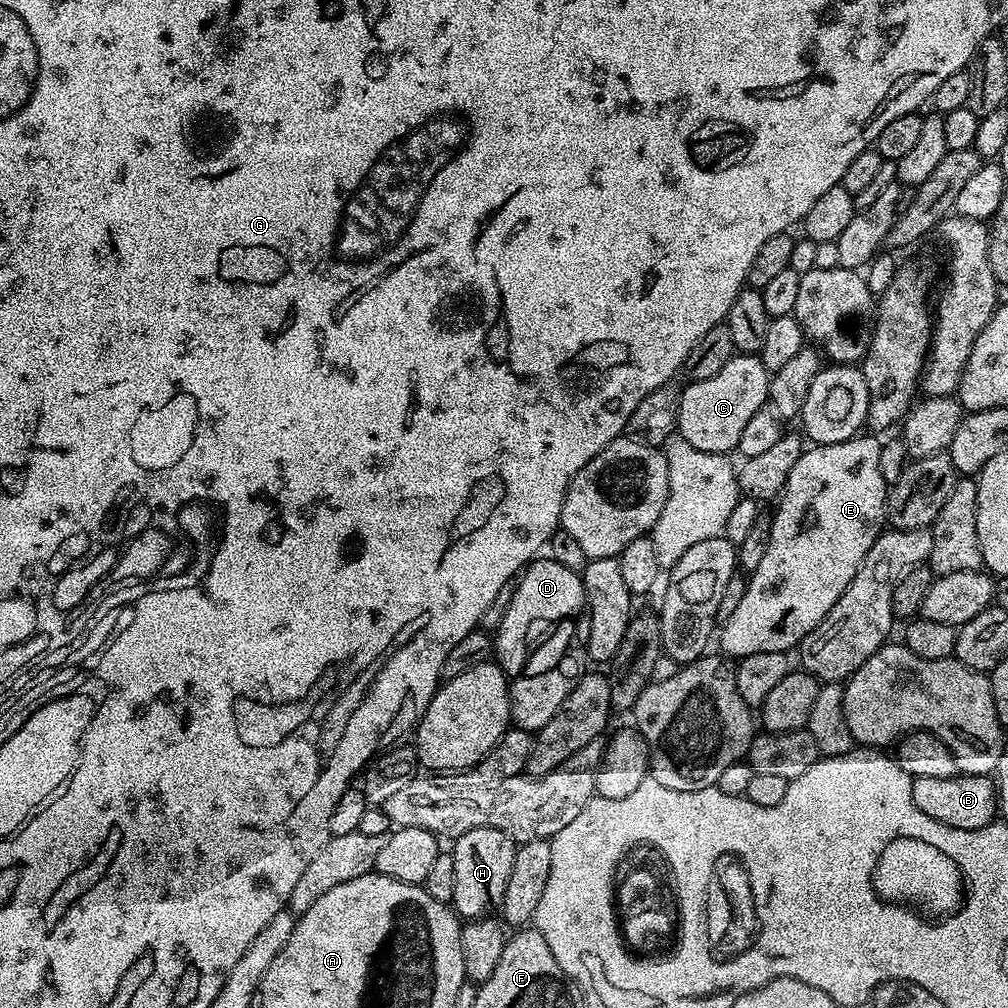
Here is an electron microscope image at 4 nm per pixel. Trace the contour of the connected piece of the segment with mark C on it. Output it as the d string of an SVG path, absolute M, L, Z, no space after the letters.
M737 354L714 374L714 378L691 381L680 394L679 435L698 446L698 450L725 454L739 449L742 430L746 422L754 418L769 403L768 385L770 373L756 354Z

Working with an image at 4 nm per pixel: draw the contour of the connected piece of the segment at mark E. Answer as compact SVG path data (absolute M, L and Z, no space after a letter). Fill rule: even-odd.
M857 434L846 442L805 447L798 462L794 462L794 470L790 470L790 478L786 478L784 491L775 505L776 516L771 517L772 533L766 555L758 570L747 577L742 602L738 602L734 614L719 625L719 651L725 657L739 658L795 649L800 640L817 628L826 614L830 614L834 602L842 598L846 586L850 586L854 574L858 574L866 554L870 554L870 546L874 546L880 533L885 531L890 486L883 480L878 467L881 441L875 435L864 435Z

